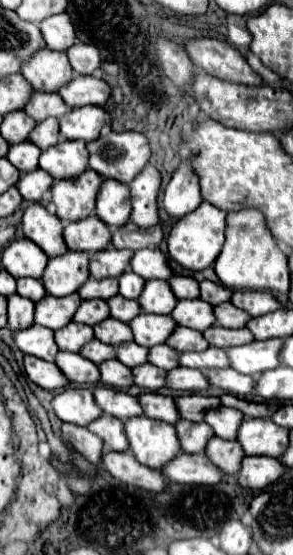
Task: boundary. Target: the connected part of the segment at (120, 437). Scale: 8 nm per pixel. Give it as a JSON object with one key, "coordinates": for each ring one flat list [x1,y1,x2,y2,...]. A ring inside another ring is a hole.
{"coordinates":[[101,415,99,419,91,421,87,425,89,431,93,431,95,435,99,435,105,441,105,447,111,451,127,451,129,449,129,441,125,435,125,427,123,421,111,415]]}

